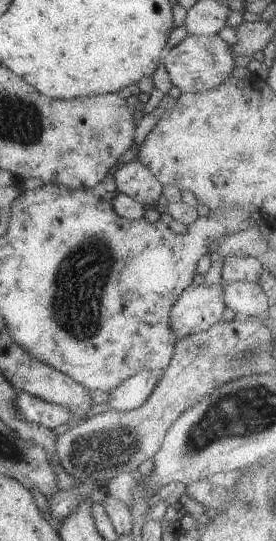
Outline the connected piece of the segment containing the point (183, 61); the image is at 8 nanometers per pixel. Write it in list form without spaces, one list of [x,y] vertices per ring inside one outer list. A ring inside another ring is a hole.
[[[188,34],[178,45],[175,45],[163,59],[163,65],[170,75],[172,85],[182,93],[196,94],[214,90],[231,78],[235,69],[235,57],[231,46],[219,35],[198,36]]]

